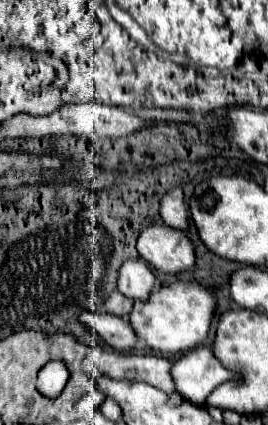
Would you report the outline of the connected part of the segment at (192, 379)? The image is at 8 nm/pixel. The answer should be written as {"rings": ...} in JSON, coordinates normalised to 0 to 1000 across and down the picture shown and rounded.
{"rings":[[[724,819],[642,856],[642,889],[657,922],[701,946],[754,955],[761,936],[828,899],[873,889],[791,833],[791,819]]]}

